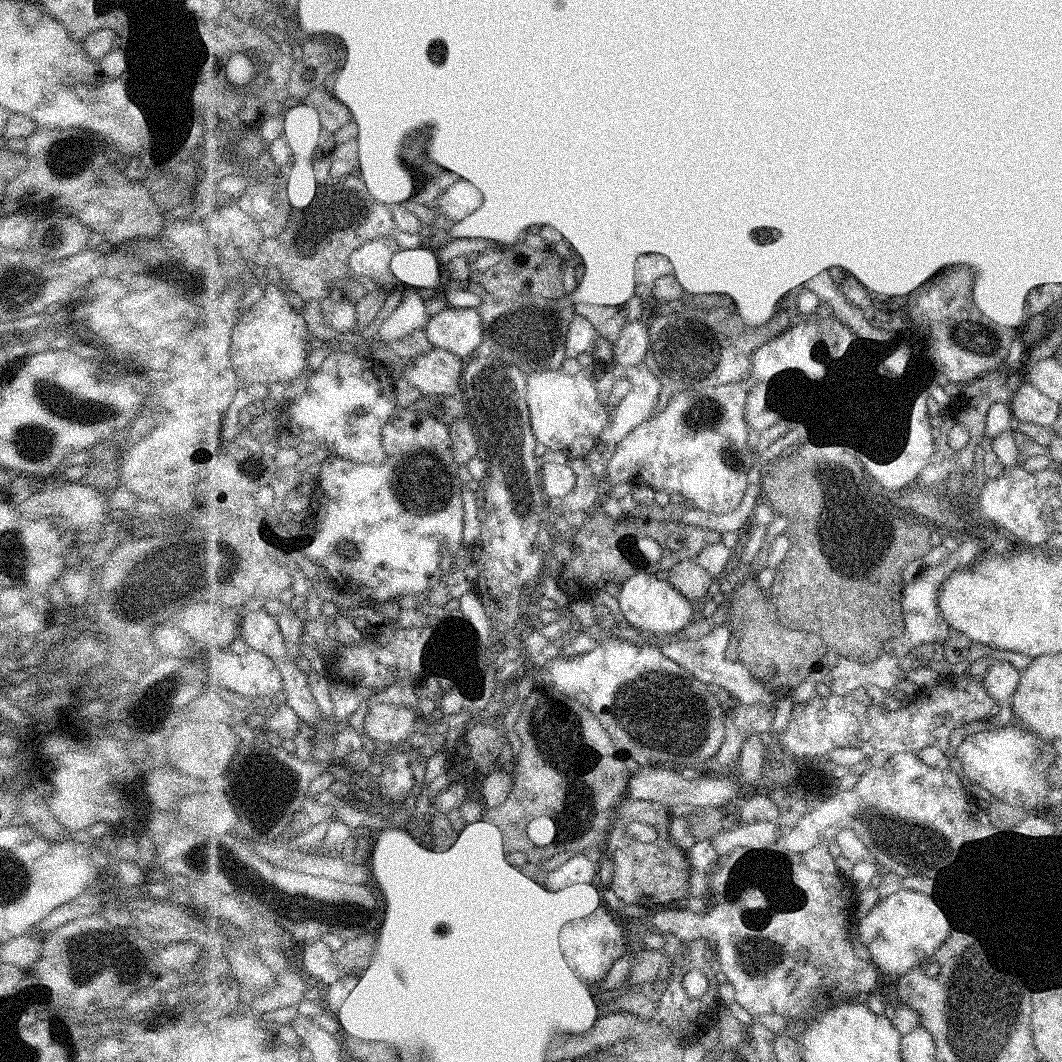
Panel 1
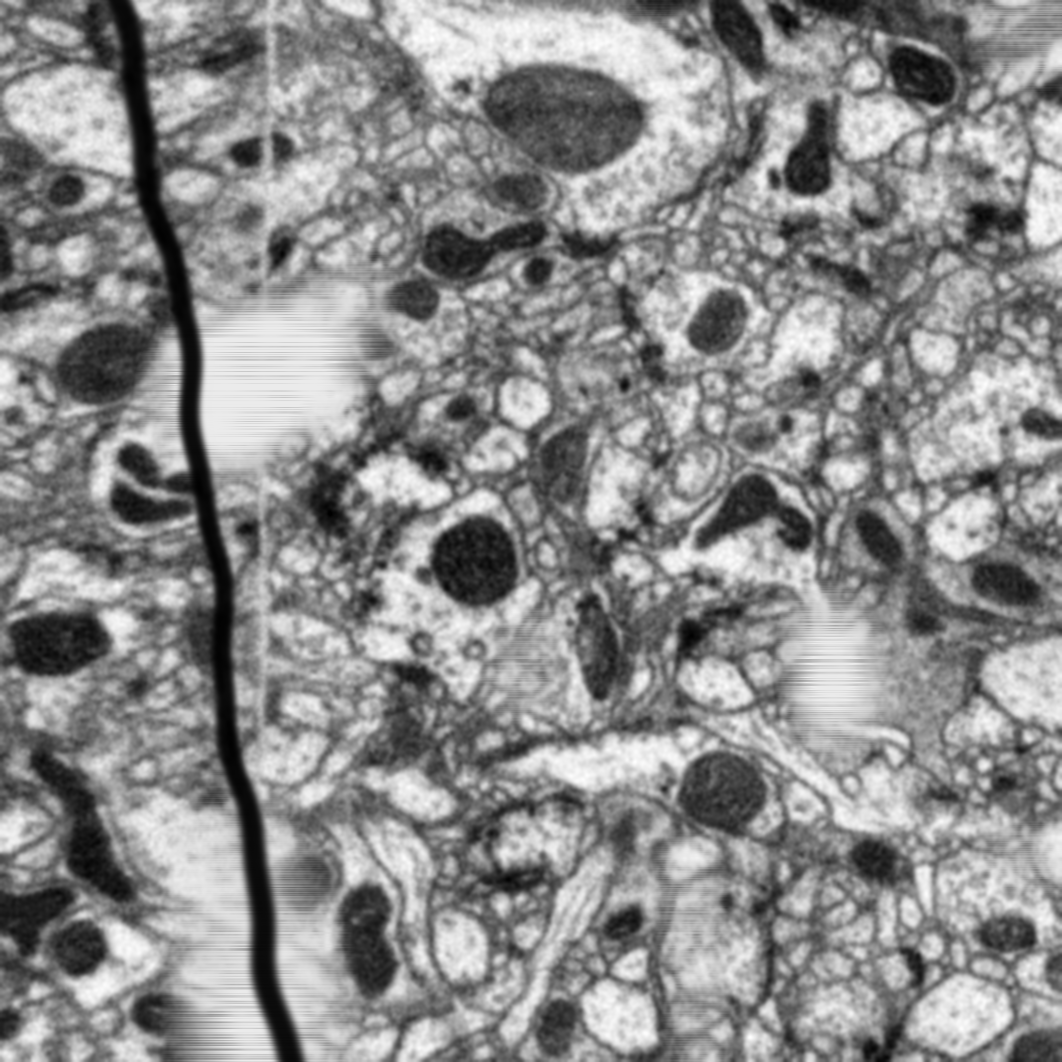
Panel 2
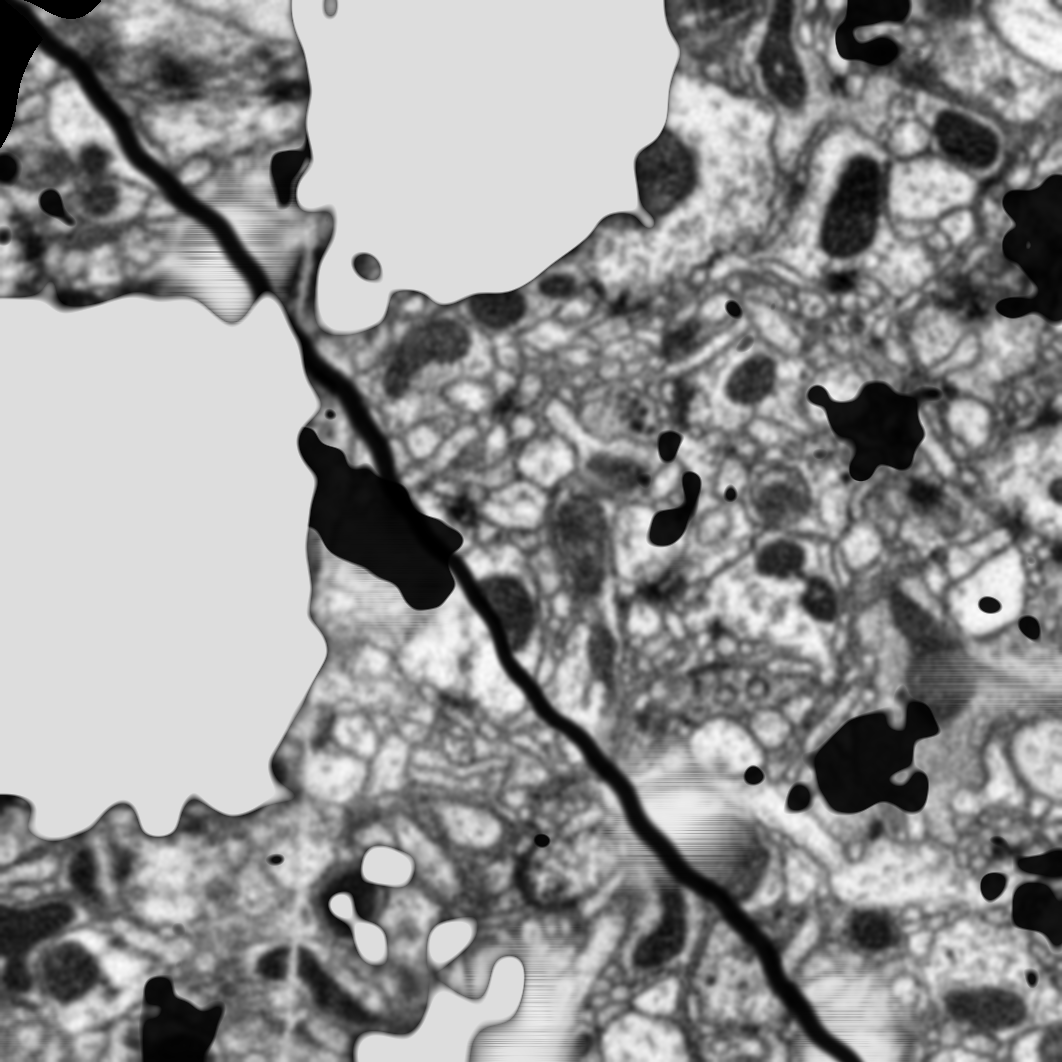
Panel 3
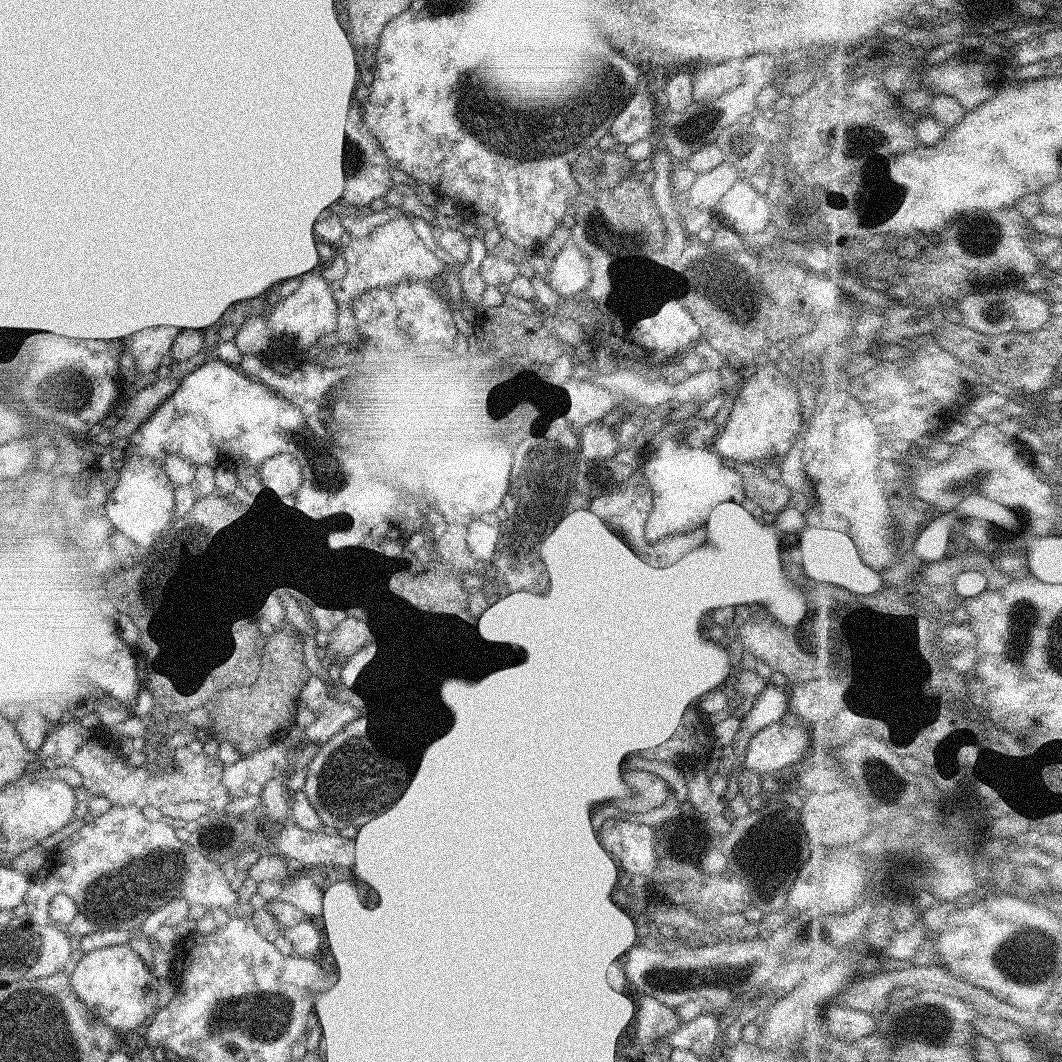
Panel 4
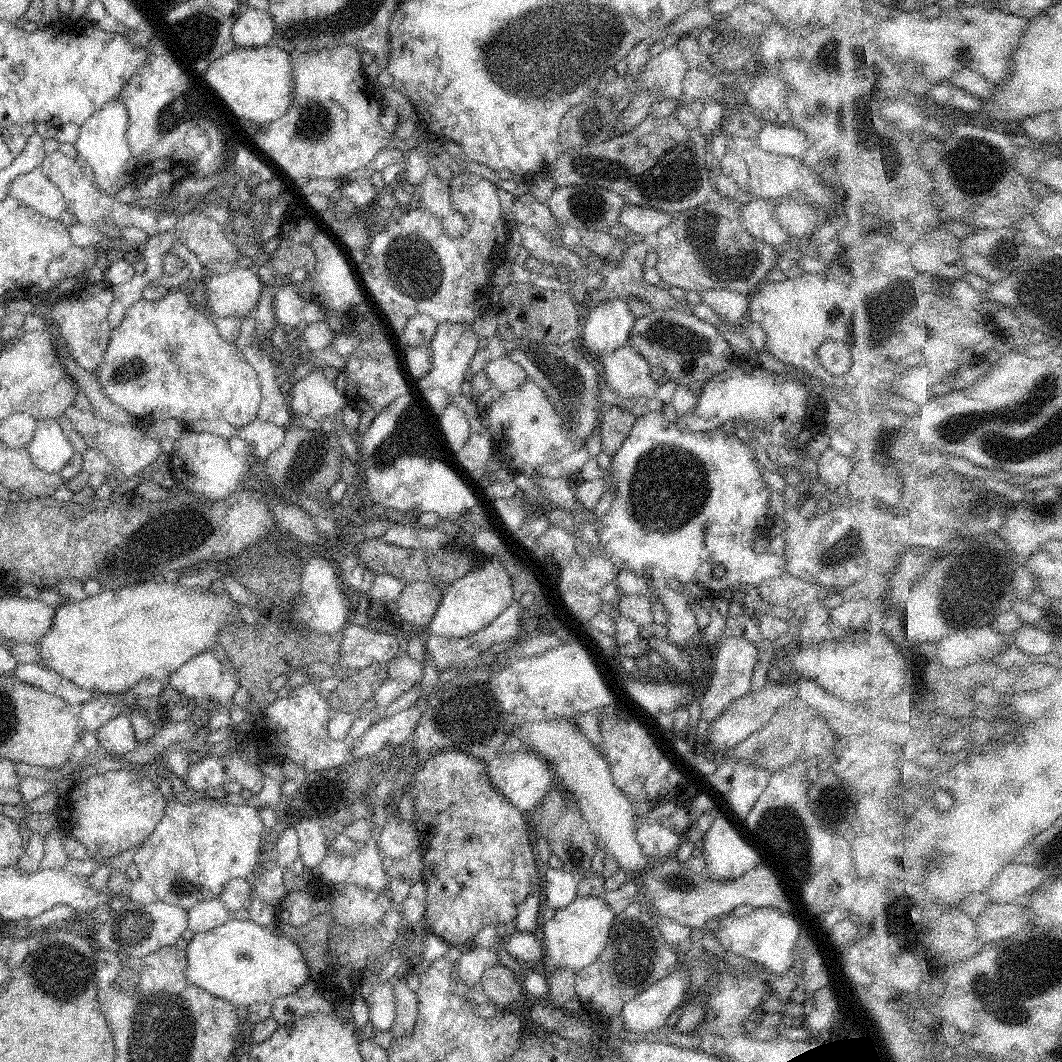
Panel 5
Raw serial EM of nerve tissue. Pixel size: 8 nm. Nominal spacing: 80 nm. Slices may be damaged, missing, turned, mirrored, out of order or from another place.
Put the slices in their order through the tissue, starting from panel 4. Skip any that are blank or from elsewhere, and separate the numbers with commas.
4, 1, 3, 2, 5

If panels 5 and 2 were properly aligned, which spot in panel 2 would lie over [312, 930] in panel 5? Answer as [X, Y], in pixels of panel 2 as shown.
[887, 988]

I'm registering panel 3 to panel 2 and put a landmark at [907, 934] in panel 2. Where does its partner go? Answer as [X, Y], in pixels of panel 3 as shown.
[897, 1006]

